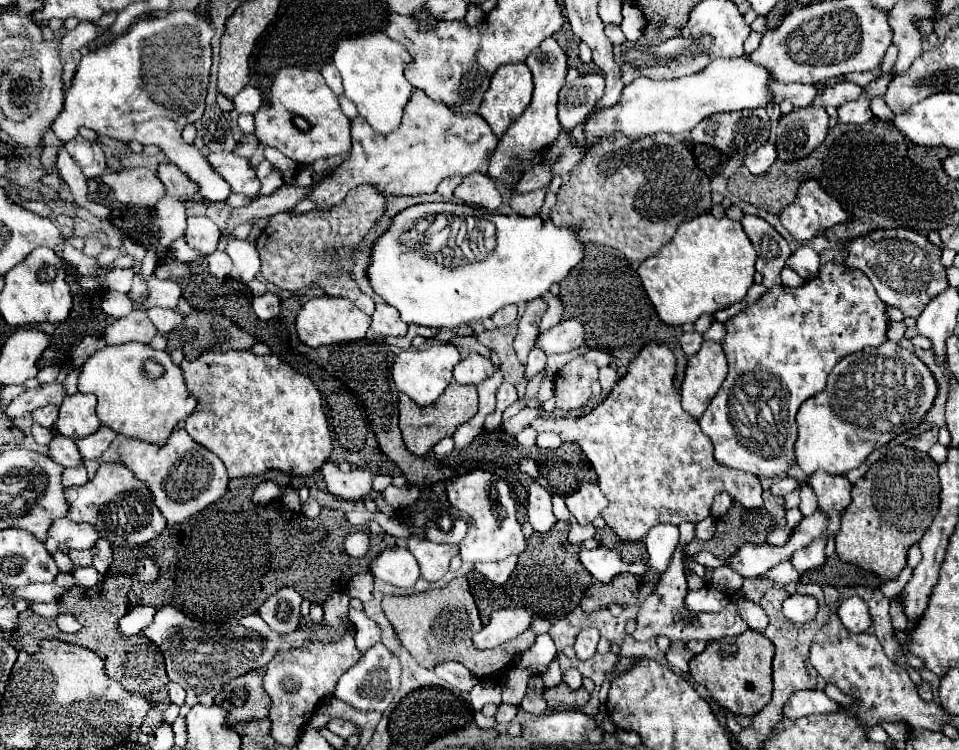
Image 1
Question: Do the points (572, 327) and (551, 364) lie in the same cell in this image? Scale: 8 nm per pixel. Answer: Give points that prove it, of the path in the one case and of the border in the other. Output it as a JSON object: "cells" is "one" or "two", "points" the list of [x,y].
{"cells":"two","points":[[547,356],[551,354],[569,353],[574,349],[577,349],[579,346],[583,344],[583,342],[585,342]]}

